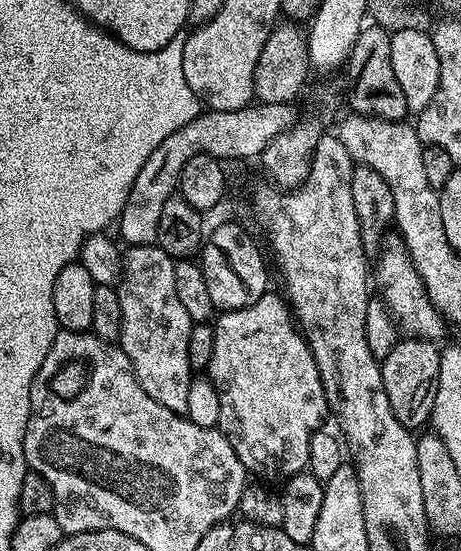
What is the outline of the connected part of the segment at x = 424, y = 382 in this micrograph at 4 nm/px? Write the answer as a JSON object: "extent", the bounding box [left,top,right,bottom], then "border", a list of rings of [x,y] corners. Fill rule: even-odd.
{"extent":[381,336,441,427],"border":[[[407,336],[399,340],[392,351],[381,359],[385,396],[389,396],[389,408],[393,408],[393,416],[397,416],[397,420],[401,420],[405,427],[426,427],[430,423],[441,368],[441,350],[435,346],[438,345],[426,338]]]}

